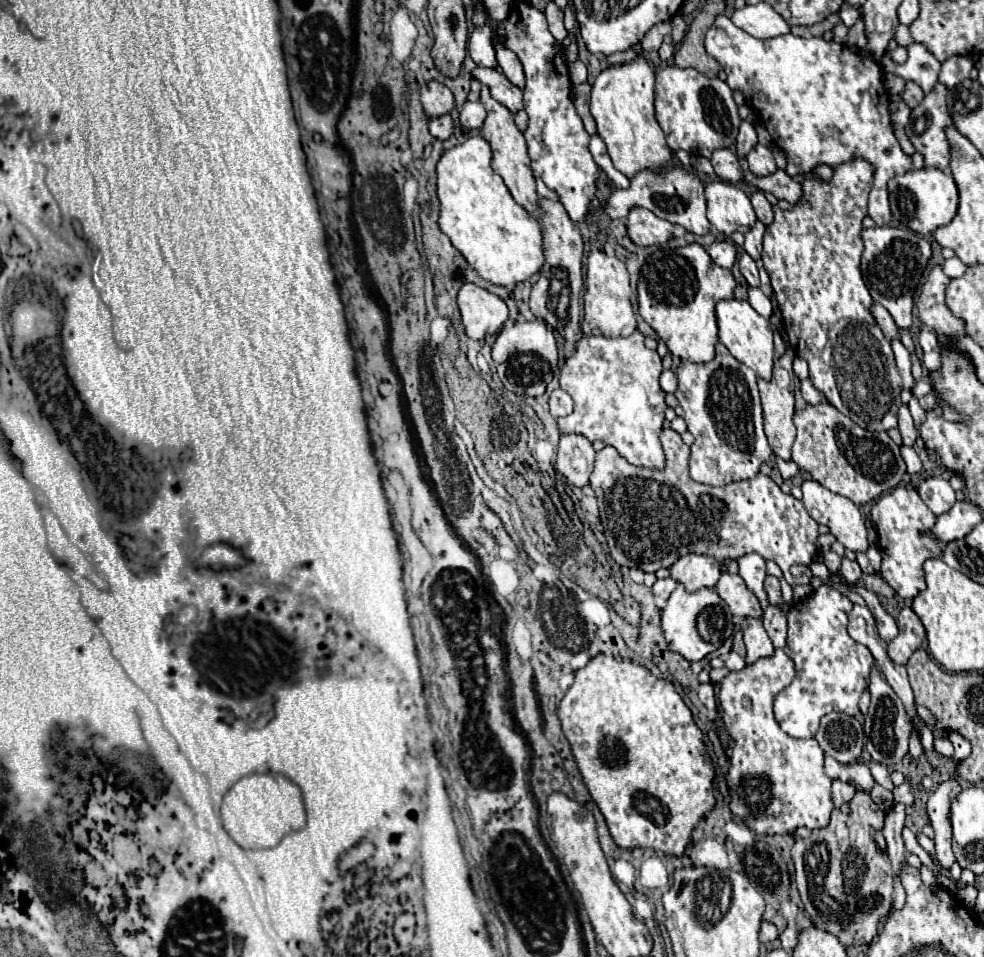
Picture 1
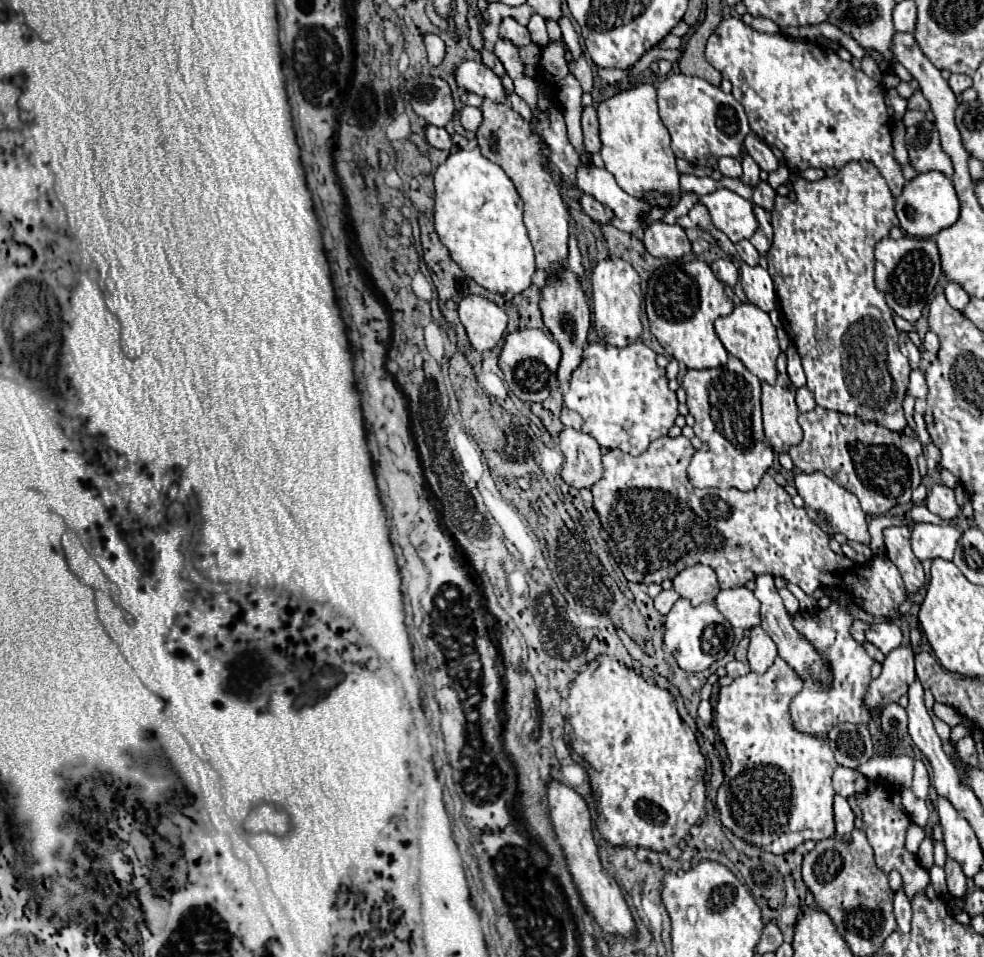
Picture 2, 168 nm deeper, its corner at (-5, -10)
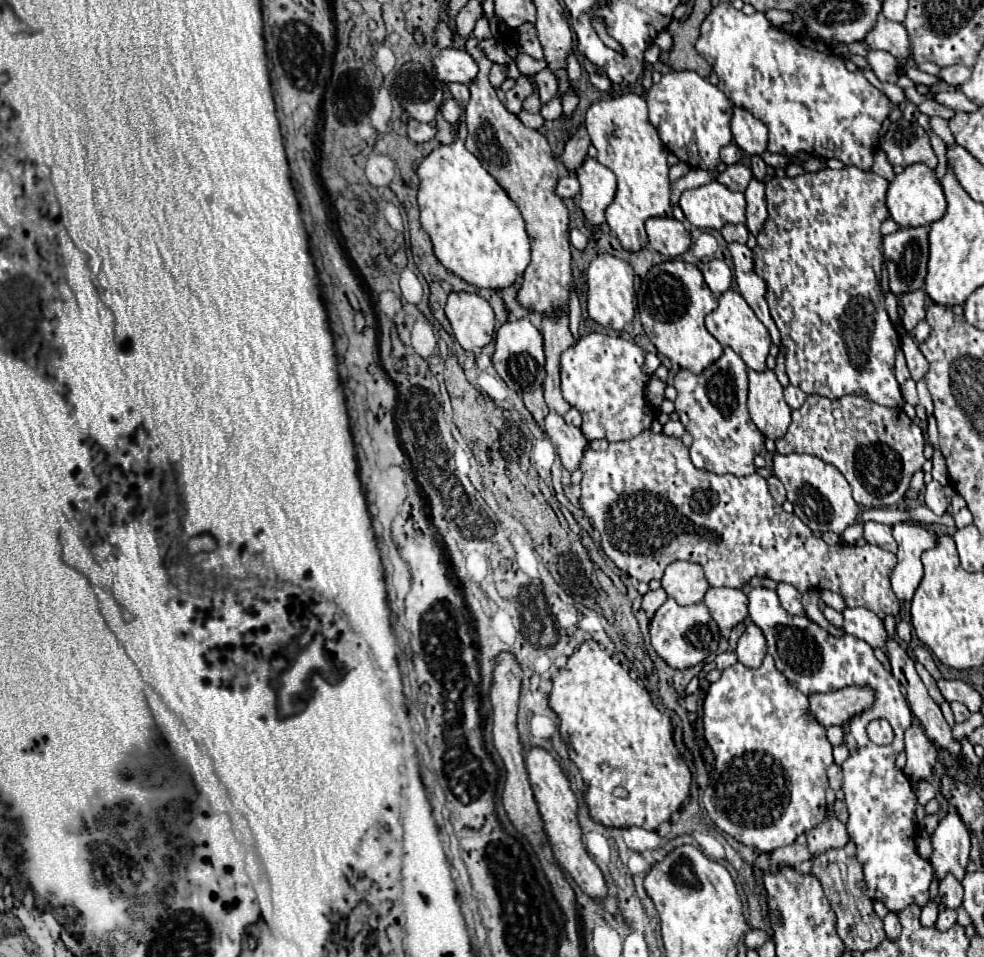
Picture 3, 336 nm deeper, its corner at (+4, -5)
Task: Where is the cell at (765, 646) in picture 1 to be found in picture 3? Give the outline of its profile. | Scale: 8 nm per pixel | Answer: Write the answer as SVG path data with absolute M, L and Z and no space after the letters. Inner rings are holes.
M749 623L737 643L739 661L749 669L757 669L761 665L765 653L767 653L767 643L765 643L763 631L757 625Z

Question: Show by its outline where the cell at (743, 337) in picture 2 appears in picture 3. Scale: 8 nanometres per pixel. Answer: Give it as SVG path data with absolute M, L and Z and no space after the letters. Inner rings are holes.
M729 289L719 297L719 307L705 317L705 327L723 347L731 347L745 361L745 365L749 369L765 371L765 359L767 359L769 349L771 349L769 331L755 317L753 309L747 305L747 301L737 291Z

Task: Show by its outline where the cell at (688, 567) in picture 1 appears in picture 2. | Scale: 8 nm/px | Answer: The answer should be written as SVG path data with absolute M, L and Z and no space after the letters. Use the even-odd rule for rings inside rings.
M696 564L690 568L684 568L676 578L674 578L674 590L690 600L692 606L700 606L704 602L712 602L716 594L720 592L718 580L714 576L714 570L704 564Z

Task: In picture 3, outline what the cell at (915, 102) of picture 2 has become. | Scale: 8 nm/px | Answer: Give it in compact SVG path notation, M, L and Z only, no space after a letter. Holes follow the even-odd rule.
M925 99L923 103L919 103L917 107L919 107L921 113L925 113L925 115L929 115L929 117L939 115L939 117L943 117L943 119L951 119L951 117L955 115L955 111L947 109L945 105L941 105L941 103L937 103L937 101L929 101L929 99Z

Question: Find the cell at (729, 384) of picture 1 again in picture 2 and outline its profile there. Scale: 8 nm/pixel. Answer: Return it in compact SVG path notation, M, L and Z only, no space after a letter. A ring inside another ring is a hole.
M730 356L728 364L712 370L688 370L682 380L682 388L688 394L688 408L694 416L694 432L702 440L702 448L692 456L688 476L696 488L738 488L738 490L754 490L764 472L774 462L774 450L768 444L762 430L762 414L760 414L760 380L736 358Z

